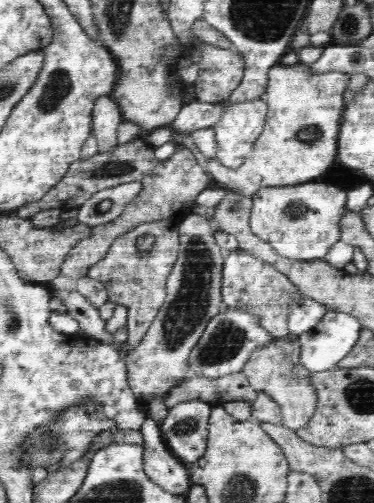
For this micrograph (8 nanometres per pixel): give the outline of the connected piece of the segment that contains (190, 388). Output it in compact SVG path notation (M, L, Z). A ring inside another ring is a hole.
M241 371L220 378L187 376L171 388L163 400L168 410L188 400L201 400L213 407L222 407L223 404L234 400L253 403L257 393L251 387L247 376Z

